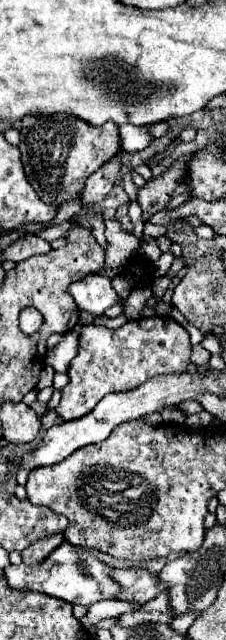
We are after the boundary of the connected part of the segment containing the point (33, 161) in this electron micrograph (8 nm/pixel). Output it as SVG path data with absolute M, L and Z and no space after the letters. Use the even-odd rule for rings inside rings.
M58 112L56 116L28 114L22 118L20 134L18 148L22 152L26 176L30 184L36 186L36 192L40 192L40 198L56 204L56 208L64 200L72 200L78 192L82 192L86 178L120 150L118 124L110 120L104 126L92 126L68 112Z

